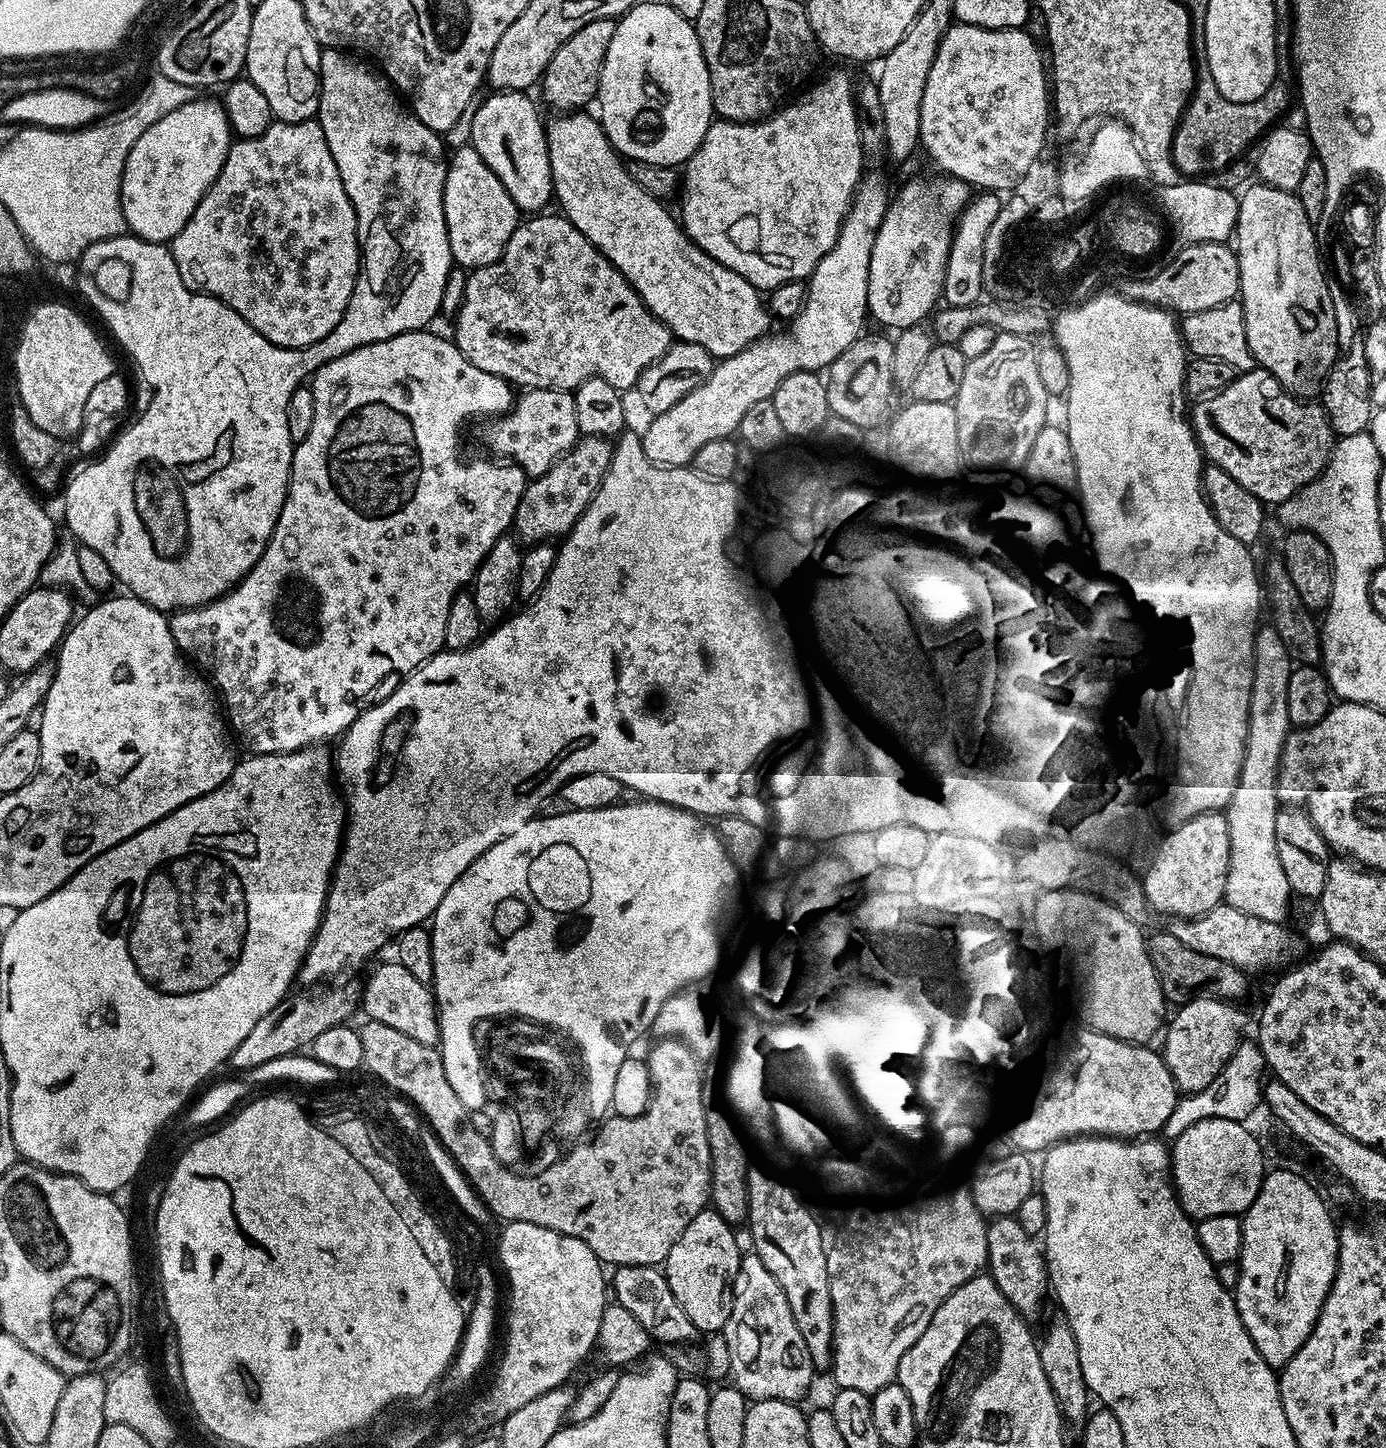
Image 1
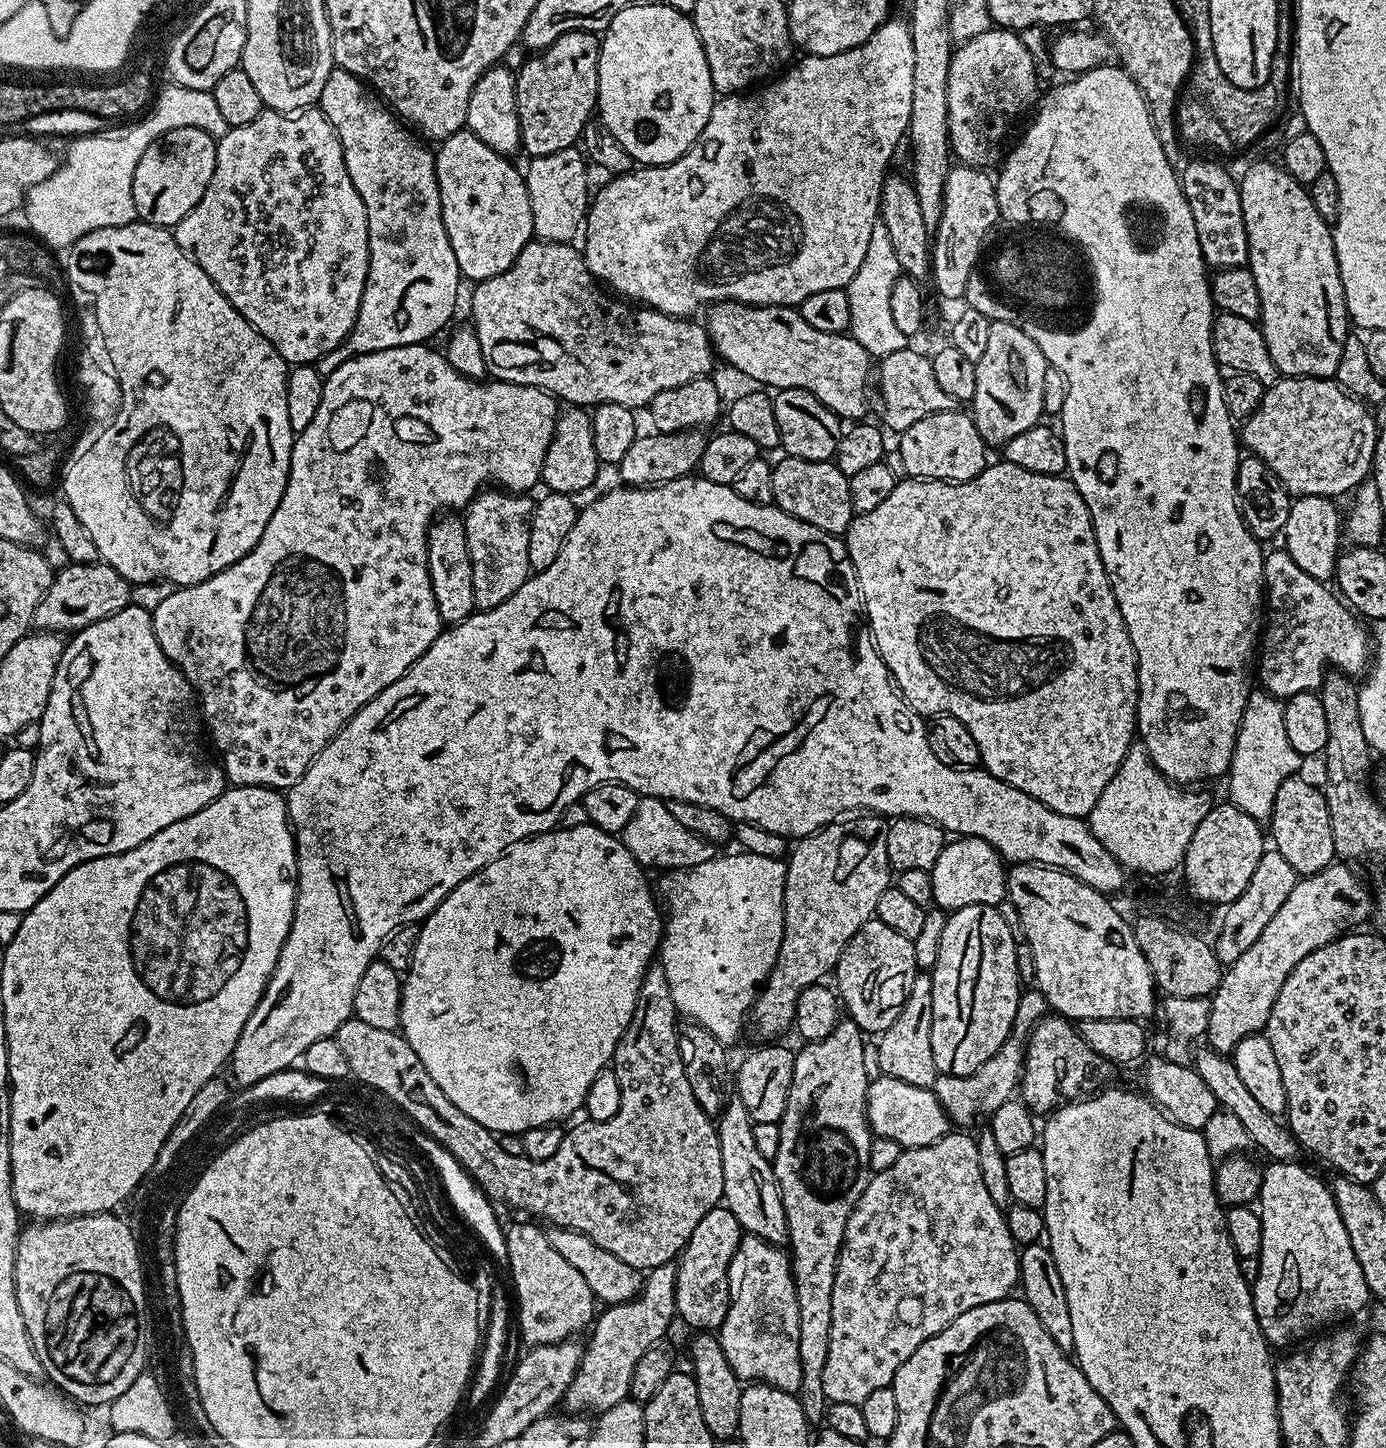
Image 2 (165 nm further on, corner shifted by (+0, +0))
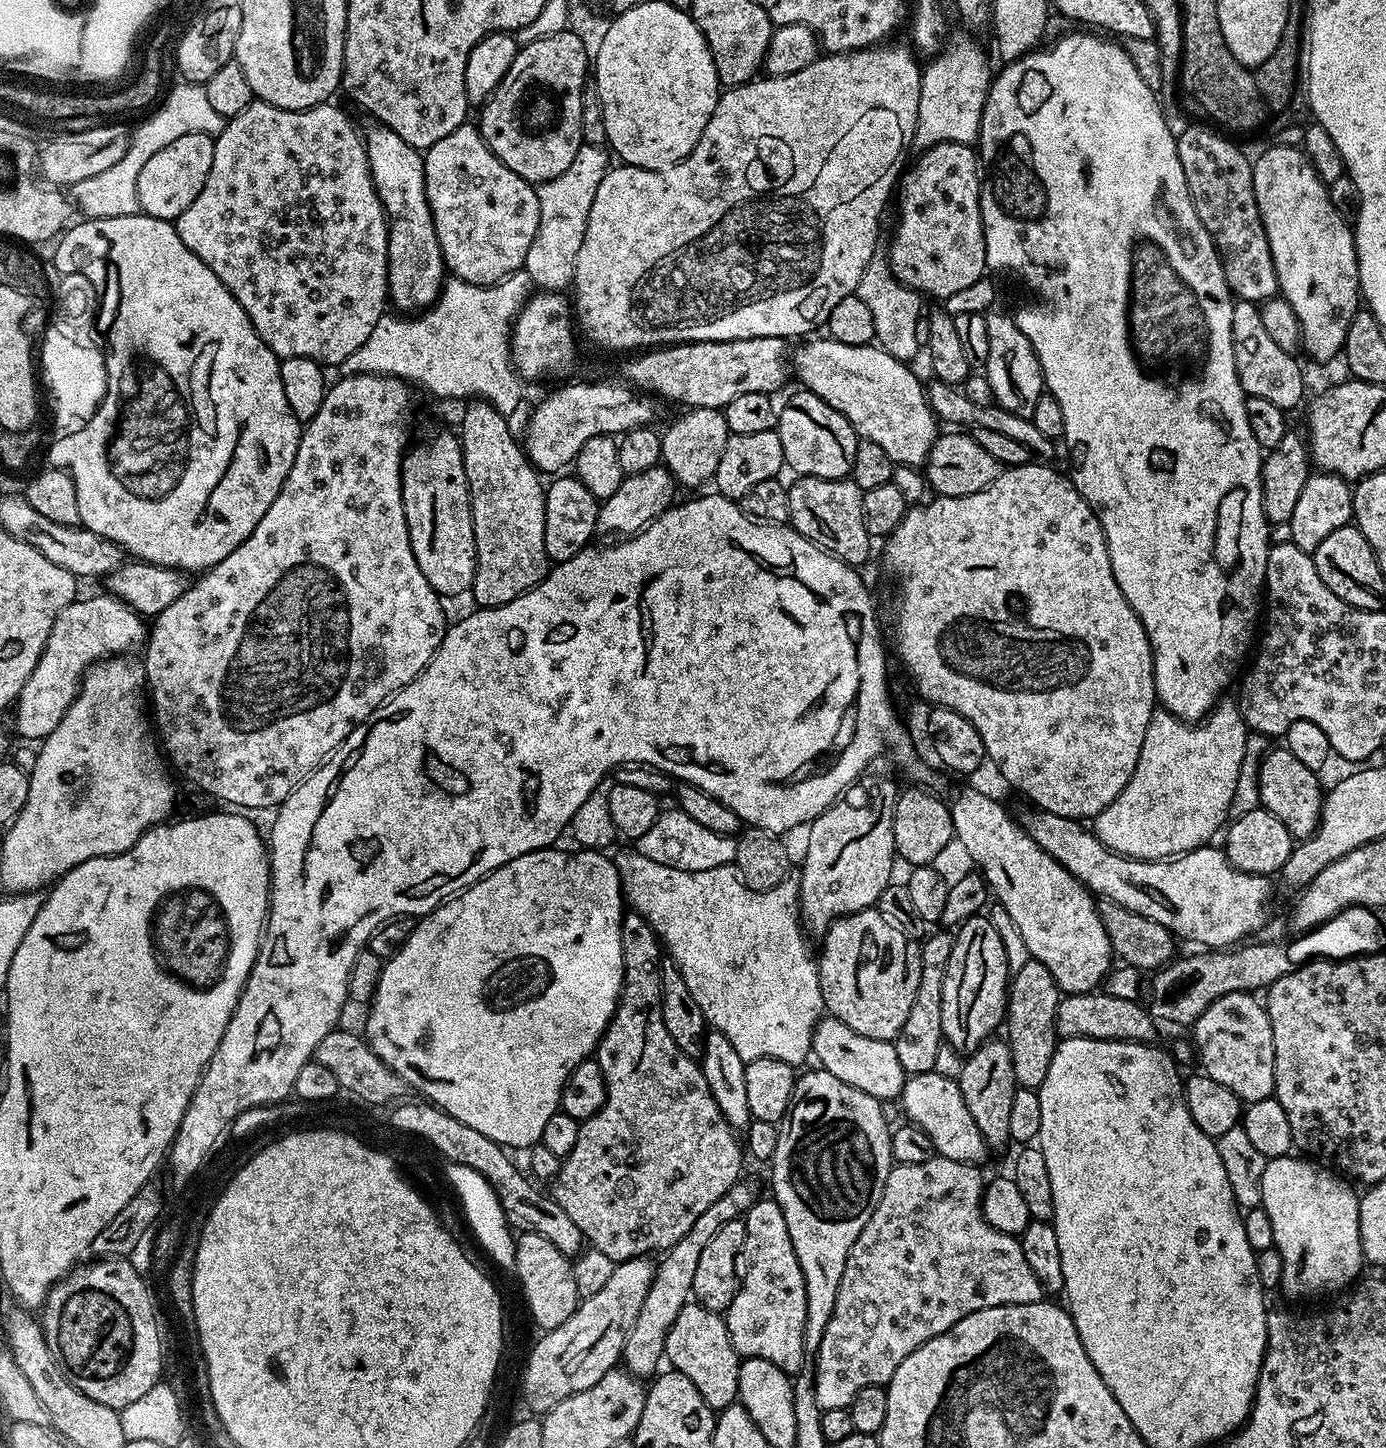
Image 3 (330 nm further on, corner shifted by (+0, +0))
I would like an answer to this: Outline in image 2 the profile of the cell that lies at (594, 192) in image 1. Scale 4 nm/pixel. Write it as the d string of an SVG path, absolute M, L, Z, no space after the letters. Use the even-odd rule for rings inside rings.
M726 300L711 305L706 315L717 357L749 376L756 383L753 385L768 390L806 390L848 422L867 417L868 379L874 376L874 360L851 334L814 330L795 307L783 304L737 304Z

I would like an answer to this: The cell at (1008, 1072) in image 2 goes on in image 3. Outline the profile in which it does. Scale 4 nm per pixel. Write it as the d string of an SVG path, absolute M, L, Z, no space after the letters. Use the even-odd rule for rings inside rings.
M1028 960L1026 966L1011 977L1007 1006L1010 1015L1006 1020L1006 1029L1008 1028L1006 1041L1012 1051L1016 1082L1021 1088L1039 1090L1050 1070L1050 1062L1054 1058L1058 1043L1053 1024L1061 995L1050 970L1046 970L1046 966L1042 966L1042 962L1037 960Z

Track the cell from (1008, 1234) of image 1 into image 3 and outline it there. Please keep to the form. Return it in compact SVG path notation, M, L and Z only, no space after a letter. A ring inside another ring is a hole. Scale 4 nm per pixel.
M990 1038L975 1049L965 1060L966 1064L956 1076L963 1101L978 1126L989 1151L1002 1152L1011 1143L1010 1115L1011 1103L1018 1087L1014 1074L1012 1051L1007 1041Z

